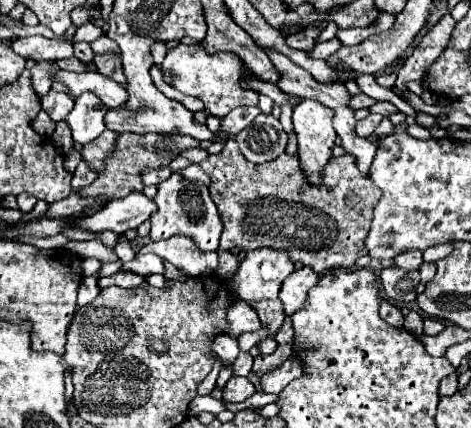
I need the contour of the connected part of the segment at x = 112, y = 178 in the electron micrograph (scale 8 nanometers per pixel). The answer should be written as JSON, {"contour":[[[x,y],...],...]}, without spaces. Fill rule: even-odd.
{"contour":[[[121,133],[117,137],[117,151],[107,159],[105,169],[99,173],[99,177],[93,181],[93,185],[85,187],[79,191],[79,195],[87,197],[103,197],[103,203],[99,203],[93,209],[85,209],[83,215],[87,213],[95,213],[97,209],[101,209],[107,201],[111,199],[119,199],[125,197],[127,193],[131,193],[133,189],[143,189],[141,183],[141,171],[143,167],[165,167],[169,165],[183,149],[191,149],[191,147],[199,147],[199,141],[187,137],[187,135],[163,135],[163,133],[145,133],[145,135],[133,135],[133,133]]]}

